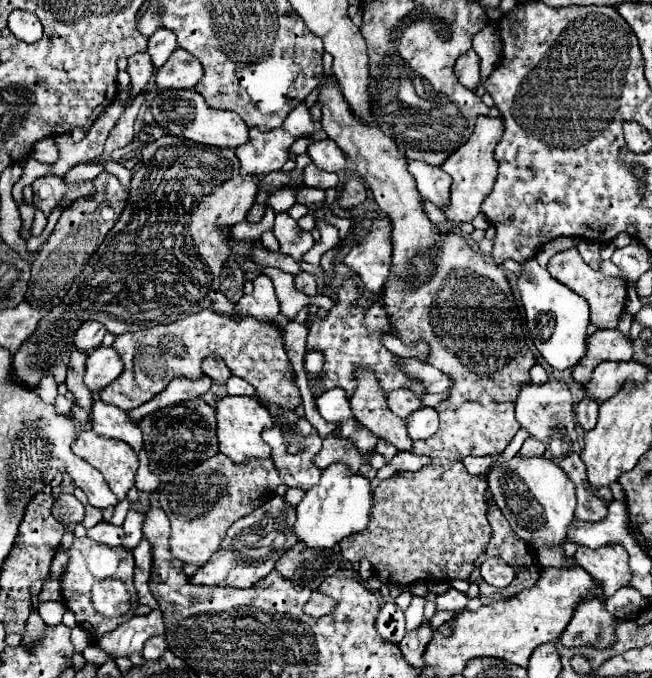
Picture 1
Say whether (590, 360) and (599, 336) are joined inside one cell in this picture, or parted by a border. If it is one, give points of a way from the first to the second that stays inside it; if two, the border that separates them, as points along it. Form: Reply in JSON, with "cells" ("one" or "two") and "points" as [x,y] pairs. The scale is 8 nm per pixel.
{"cells":"one","points":[[597,348]]}

